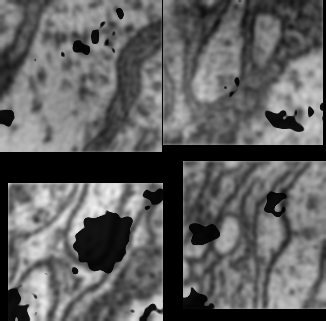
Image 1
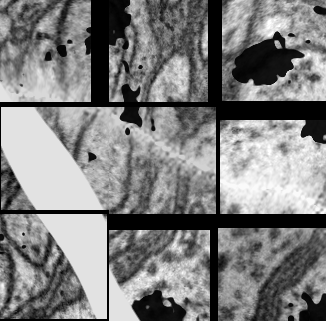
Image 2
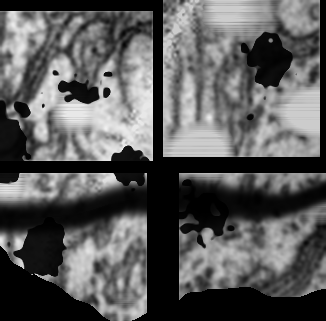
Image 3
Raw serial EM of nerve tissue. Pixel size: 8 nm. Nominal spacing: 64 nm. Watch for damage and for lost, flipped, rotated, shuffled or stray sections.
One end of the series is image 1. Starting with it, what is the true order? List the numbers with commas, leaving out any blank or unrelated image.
1, 2, 3

